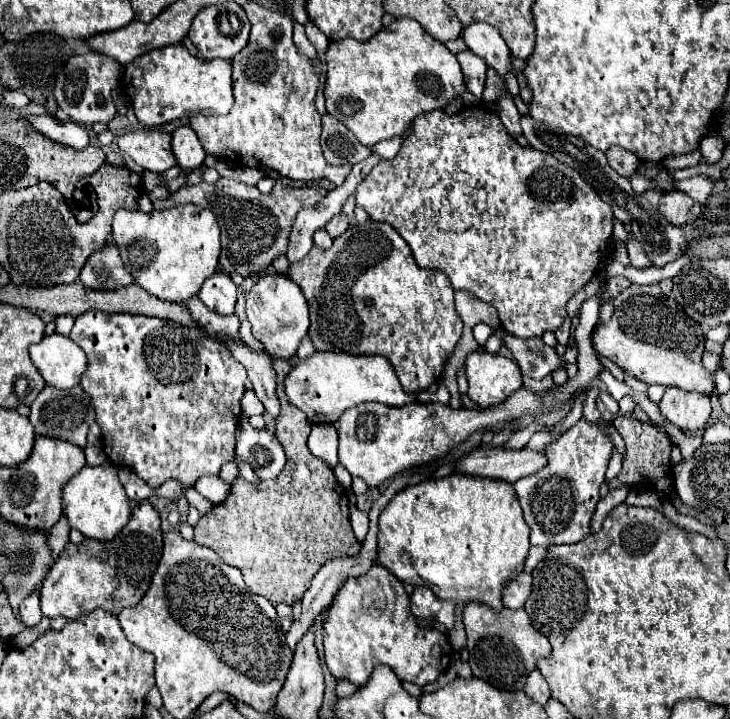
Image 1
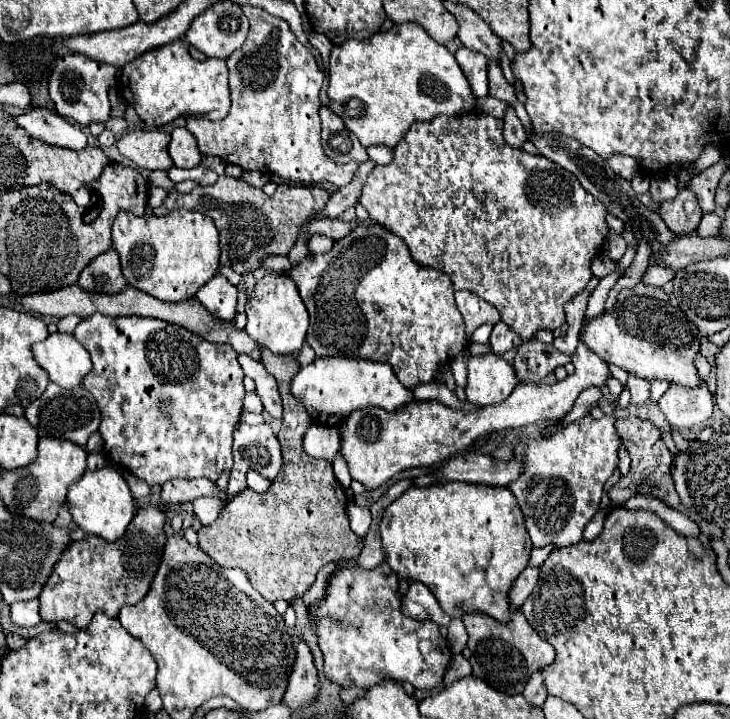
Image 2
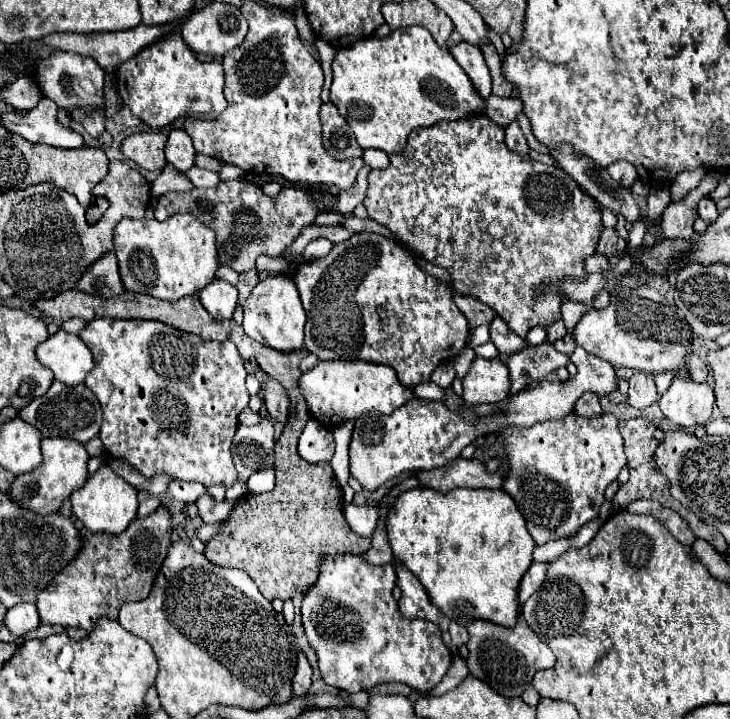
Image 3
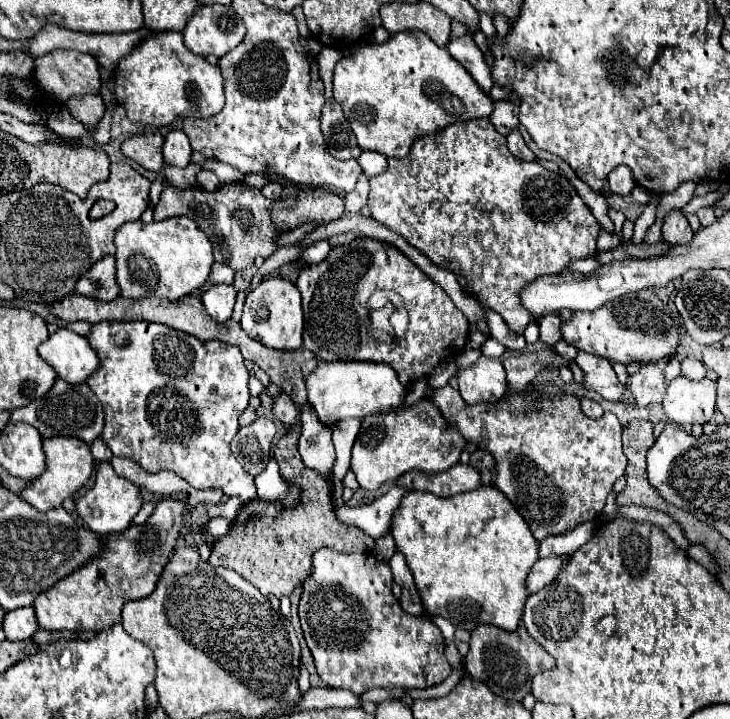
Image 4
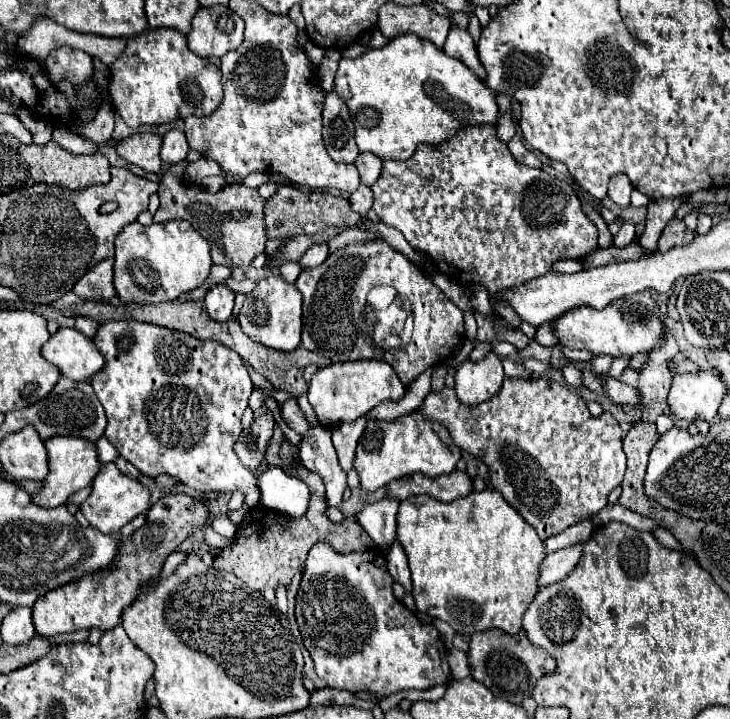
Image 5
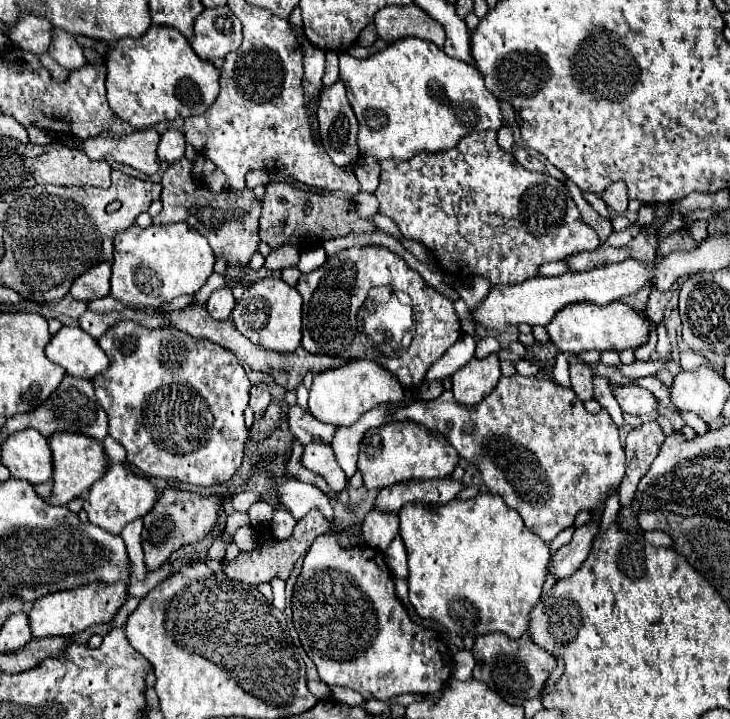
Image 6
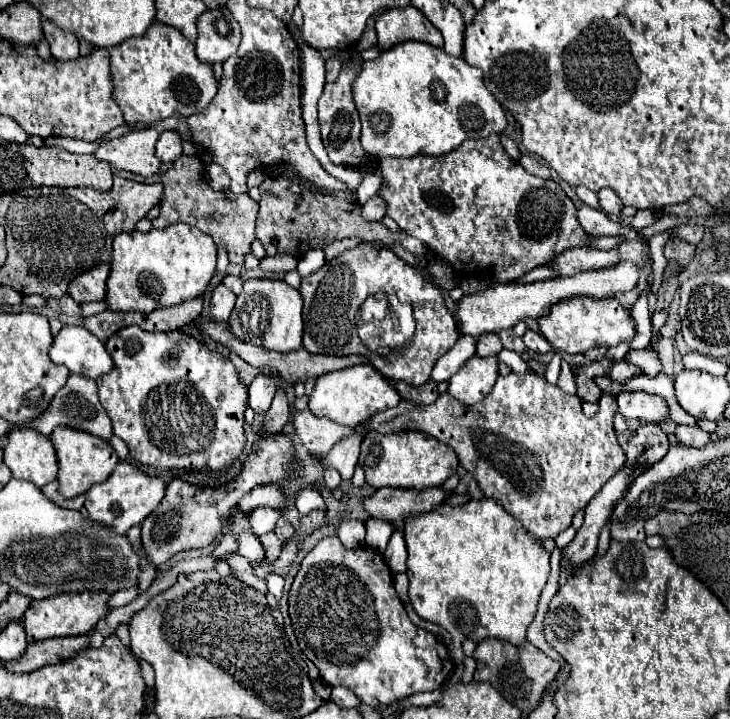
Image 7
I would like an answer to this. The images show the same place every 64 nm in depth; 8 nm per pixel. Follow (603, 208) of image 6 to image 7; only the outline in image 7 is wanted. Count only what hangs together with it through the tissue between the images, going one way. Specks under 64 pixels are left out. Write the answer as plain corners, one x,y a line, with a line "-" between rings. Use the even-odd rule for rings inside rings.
578,186
578,188
576,188
576,195
582,202
587,204
591,208
594,208
596,210
601,209
597,193
589,190
585,186

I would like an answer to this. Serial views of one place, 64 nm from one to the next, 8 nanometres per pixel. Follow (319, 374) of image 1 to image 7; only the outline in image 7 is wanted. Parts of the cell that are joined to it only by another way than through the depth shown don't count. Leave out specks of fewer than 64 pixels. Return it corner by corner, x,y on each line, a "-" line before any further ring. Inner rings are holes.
358,364
354,368
344,368
344,370
334,370
328,372
326,376
320,376
316,380
316,386
310,394
308,408
314,416
334,420
336,424
342,426
358,426
366,418
374,416
376,412
382,412
386,408
394,408
400,402
398,390
390,384
388,378
384,378
374,366
370,364

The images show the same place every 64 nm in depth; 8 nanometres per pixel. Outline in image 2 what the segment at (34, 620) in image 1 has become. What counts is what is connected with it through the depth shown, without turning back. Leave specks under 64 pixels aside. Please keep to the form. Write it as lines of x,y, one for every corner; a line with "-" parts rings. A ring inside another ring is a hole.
38,598
28,602
16,602
12,604
12,622
16,626
36,626
42,618
38,612

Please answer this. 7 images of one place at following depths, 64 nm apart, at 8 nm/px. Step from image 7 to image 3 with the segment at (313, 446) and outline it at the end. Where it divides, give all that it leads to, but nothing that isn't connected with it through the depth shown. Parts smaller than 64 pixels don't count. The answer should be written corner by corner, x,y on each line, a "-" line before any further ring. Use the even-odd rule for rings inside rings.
244,360
244,368
246,368
246,372
248,372
250,376
256,376
256,378
258,378
260,390
262,390
262,396
264,396
264,406
266,406
268,414
270,414
274,420
286,422
290,400
286,398
284,388
282,388
274,378
266,376
266,372
262,372
260,366
252,364
250,360

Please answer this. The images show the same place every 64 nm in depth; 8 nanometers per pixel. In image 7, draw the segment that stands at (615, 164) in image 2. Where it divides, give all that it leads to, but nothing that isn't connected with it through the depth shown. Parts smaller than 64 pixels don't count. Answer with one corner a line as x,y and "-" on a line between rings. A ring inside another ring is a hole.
602,188
598,192
598,198
600,198
600,204
602,204
602,212
604,214
618,216
622,212
622,208
624,208
622,200
618,200
618,194
612,188

